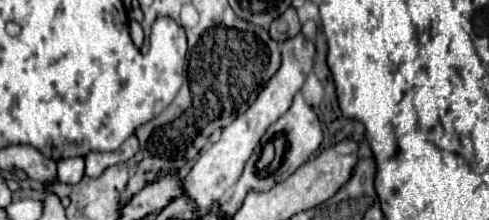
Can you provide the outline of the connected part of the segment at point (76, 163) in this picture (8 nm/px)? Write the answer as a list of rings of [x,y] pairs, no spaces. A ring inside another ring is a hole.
[[[65,158],[57,162],[57,178],[59,182],[77,184],[85,174],[85,160],[83,158]]]

